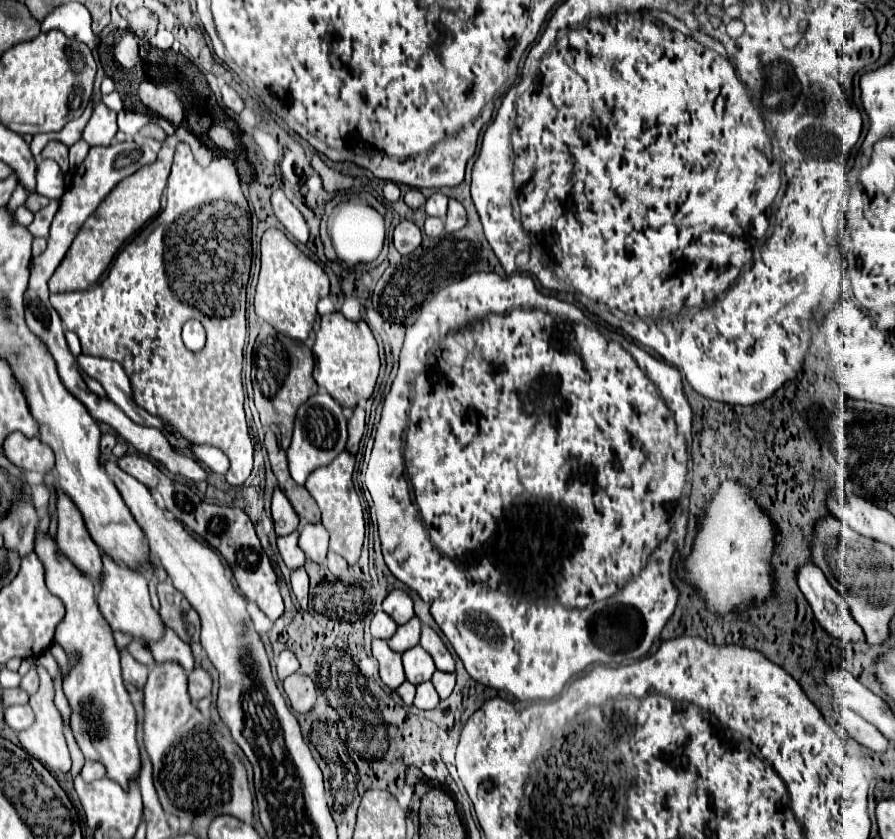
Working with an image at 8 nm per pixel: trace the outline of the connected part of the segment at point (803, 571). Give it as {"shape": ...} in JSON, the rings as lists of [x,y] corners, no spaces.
{"shape":[[[806,563],[798,571],[798,587],[804,593],[806,601],[812,607],[816,621],[828,631],[828,635],[844,641],[844,643],[864,643],[864,631],[854,621],[844,597],[828,583],[824,573]]]}

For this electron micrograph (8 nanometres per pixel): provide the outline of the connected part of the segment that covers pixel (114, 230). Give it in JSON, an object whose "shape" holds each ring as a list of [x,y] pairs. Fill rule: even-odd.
{"shape":[[[178,127],[176,135],[168,137],[162,143],[162,149],[158,153],[156,163],[152,163],[152,167],[142,167],[140,171],[136,171],[136,175],[130,175],[128,179],[122,179],[112,193],[106,195],[104,203],[100,203],[100,207],[86,219],[84,227],[78,231],[74,243],[70,245],[64,261],[58,265],[56,273],[50,279],[50,293],[66,293],[71,291],[84,291],[90,285],[96,283],[100,279],[100,275],[106,271],[106,267],[110,265],[123,244],[138,229],[142,229],[152,217],[157,216],[161,208],[161,196],[164,187],[166,187],[166,179],[168,179],[168,169],[172,163],[172,155],[178,143],[188,143],[194,159],[198,161],[198,165],[206,167],[212,161],[212,151],[190,131],[186,131],[184,127]]]}

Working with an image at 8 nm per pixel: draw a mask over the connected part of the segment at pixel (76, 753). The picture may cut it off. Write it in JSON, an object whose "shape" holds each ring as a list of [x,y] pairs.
{"shape":[[[64,724],[64,736],[67,741],[67,745],[72,758],[72,767],[71,767],[71,775],[74,780],[76,776],[80,773],[83,765],[84,765],[84,756],[80,751],[76,741],[74,739],[73,733],[69,726]]]}

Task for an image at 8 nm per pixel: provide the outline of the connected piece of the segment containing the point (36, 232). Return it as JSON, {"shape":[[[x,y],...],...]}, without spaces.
{"shape":[[[58,199],[50,201],[44,209],[34,213],[34,221],[28,225],[28,231],[34,237],[48,237],[48,229],[50,229],[50,223],[52,223],[52,217],[56,211],[58,211]]]}

